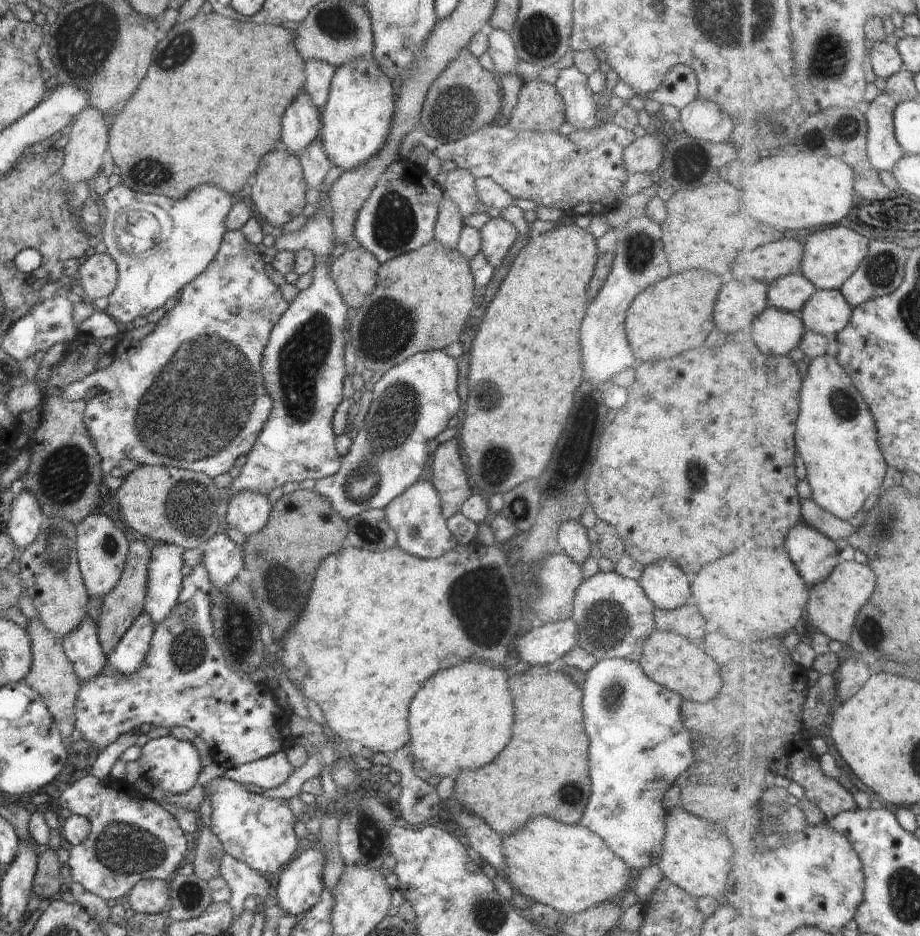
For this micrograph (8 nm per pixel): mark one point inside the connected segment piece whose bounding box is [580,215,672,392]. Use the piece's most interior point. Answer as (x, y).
(639, 262)

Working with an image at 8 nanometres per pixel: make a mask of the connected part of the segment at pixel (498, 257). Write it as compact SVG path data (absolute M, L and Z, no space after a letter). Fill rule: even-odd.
M500 216L491 218L483 225L479 233L482 241L481 251L492 268L498 268L498 265L502 263L519 234L510 221Z

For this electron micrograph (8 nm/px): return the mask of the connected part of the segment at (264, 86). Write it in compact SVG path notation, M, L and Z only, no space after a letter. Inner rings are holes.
M200 11L188 20L177 22L168 31L166 38L157 42L152 62L148 66L148 72L144 78L146 82L140 81L138 88L123 104L121 111L114 116L112 126L110 126L107 150L110 152L114 164L120 168L119 176L122 179L122 184L141 193L164 194L170 198L182 198L188 190L192 190L194 186L200 186L204 182L224 186L224 190L228 190L228 192L242 190L246 186L248 177L257 171L262 156L275 149L274 144L280 140L282 114L284 114L286 106L294 100L294 96L302 90L302 86L305 86L305 74L302 74L305 62L295 49L294 37L294 32L284 29L280 25L241 23L214 12ZM188 70L196 70L196 76L186 76Z

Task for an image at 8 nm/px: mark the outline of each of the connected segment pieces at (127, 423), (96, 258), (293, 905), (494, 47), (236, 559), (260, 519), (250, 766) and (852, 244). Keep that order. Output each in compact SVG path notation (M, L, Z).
M226 231L224 233L220 248L218 249L216 258L208 265L202 274L199 274L192 282L189 282L177 296L177 303L174 308L170 309L162 319L156 324L154 330L142 338L135 340L124 338L118 339L111 355L114 357L113 362L103 369L98 369L82 380L70 383L63 390L63 397L66 400L84 400L86 394L90 390L100 390L95 396L90 397L86 401L85 415L83 416L84 424L87 426L87 432L93 443L95 444L97 453L101 458L101 475L106 486L112 491L112 495L123 484L125 478L136 467L142 465L166 465L202 473L214 478L225 472L230 472L230 469L236 464L236 460L242 454L248 454L264 423L269 417L272 410L272 399L266 392L263 381L263 368L261 360L263 352L273 326L278 322L280 315L288 308L289 302L284 300L280 287L276 285L266 274L264 266L265 260L261 257L262 248L248 242L247 238L240 231Z
M95 253L79 266L75 281L82 285L87 301L106 298L118 282L115 260L108 253Z
M317 841L316 848L306 849L284 866L275 900L286 915L299 917L321 899L324 845Z
M486 28L488 54L491 56L495 67L493 72L498 78L500 74L517 74L517 64L522 61L517 55L511 36L497 28Z
M219 530L202 546L203 565L216 588L228 586L243 568L243 549Z
M240 491L229 500L225 520L238 532L248 536L266 526L272 507L267 495Z
M280 751L257 761L227 768L223 776L244 785L254 784L268 790L284 784L293 770L285 751Z
M843 225L829 226L815 232L807 238L806 245L803 274L820 289L841 289L858 272L871 249L870 238Z

